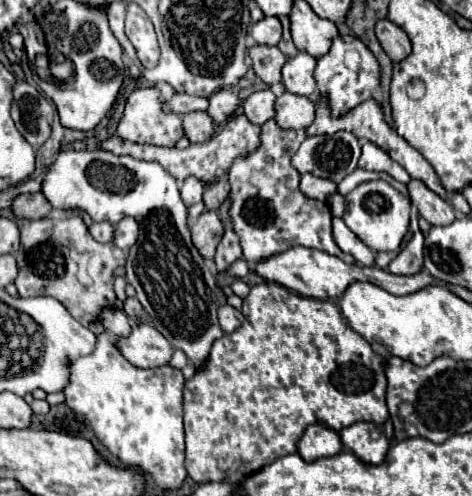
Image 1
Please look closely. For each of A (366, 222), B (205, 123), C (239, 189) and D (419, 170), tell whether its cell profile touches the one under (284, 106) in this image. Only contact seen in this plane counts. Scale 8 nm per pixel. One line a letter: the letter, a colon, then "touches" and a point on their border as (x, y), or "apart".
A: apart
B: apart
C: touches (284, 127)
D: touches (313, 118)

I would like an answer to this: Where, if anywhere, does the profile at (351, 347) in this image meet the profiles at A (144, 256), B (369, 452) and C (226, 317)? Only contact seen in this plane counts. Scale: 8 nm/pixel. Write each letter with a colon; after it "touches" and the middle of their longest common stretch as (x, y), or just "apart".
A: touches (210, 351)
B: touches (360, 421)
C: touches (241, 324)

